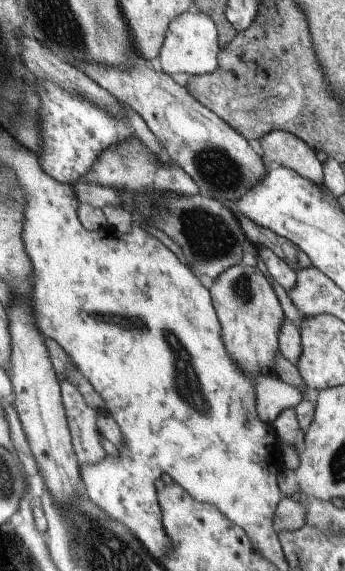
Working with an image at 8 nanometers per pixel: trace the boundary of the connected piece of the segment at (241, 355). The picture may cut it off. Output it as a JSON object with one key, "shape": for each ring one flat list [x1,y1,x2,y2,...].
{"shape":[[235,264,214,277,209,293,220,325,222,342,232,360,252,382,252,376,257,371,273,374,272,359,278,352,276,335,283,314,265,275,257,266]]}

